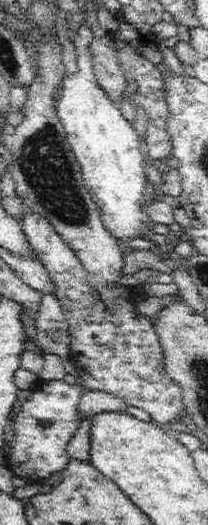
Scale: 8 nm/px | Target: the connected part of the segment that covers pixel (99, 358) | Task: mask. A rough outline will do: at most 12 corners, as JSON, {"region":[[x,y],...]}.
{"region":[[31,210],[21,221],[69,323],[83,390],[123,397],[167,430],[182,390],[152,318],[108,311],[86,268]]}

